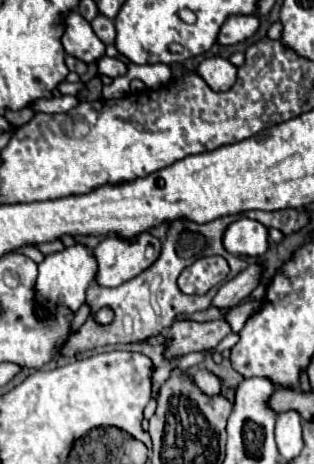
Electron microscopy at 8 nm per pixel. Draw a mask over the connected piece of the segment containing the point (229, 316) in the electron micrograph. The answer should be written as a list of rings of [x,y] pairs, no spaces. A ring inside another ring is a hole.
[[[244,301],[244,303],[240,303],[240,305],[232,307],[232,309],[228,309],[226,315],[224,315],[224,321],[228,321],[228,325],[230,325],[230,329],[232,329],[234,333],[238,333],[238,331],[244,327],[246,319],[248,319],[252,313],[258,311],[258,307],[260,307],[260,303]]]

